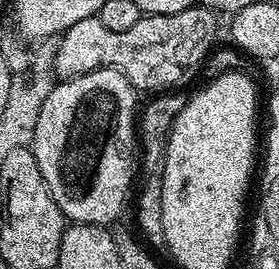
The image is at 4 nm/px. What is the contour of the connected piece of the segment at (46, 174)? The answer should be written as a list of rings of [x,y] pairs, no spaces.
[[[103,67],[85,75],[79,75],[73,79],[57,82],[52,92],[49,93],[48,98],[46,98],[45,105],[42,106],[42,111],[38,116],[38,125],[36,130],[34,130],[31,149],[38,161],[38,169],[42,169],[42,177],[46,181],[48,191],[54,197],[56,204],[59,205],[65,220],[74,223],[99,223],[101,225],[108,225],[116,221],[111,221],[111,219],[119,217],[120,210],[124,207],[124,202],[127,199],[129,202],[130,192],[134,187],[134,160],[138,155],[138,102],[136,103],[136,98],[138,98],[138,92],[132,86],[132,82],[121,71],[115,71],[112,67]]]

